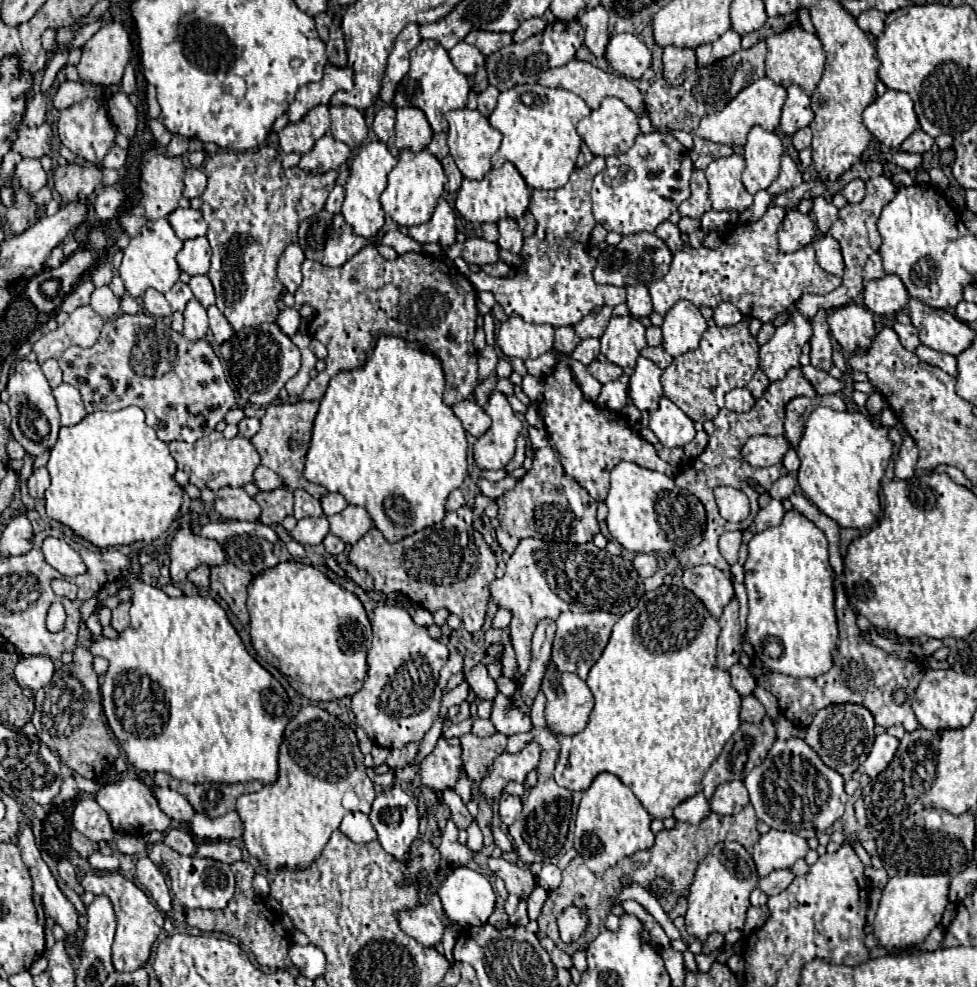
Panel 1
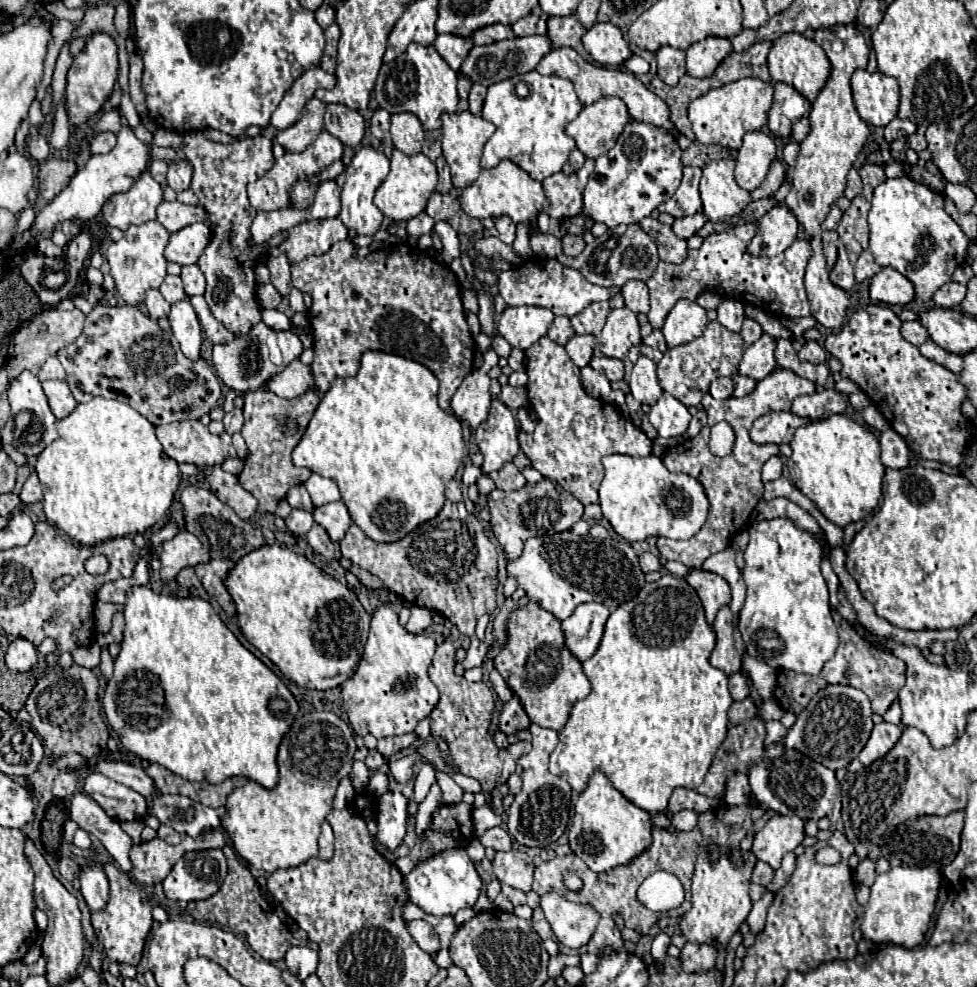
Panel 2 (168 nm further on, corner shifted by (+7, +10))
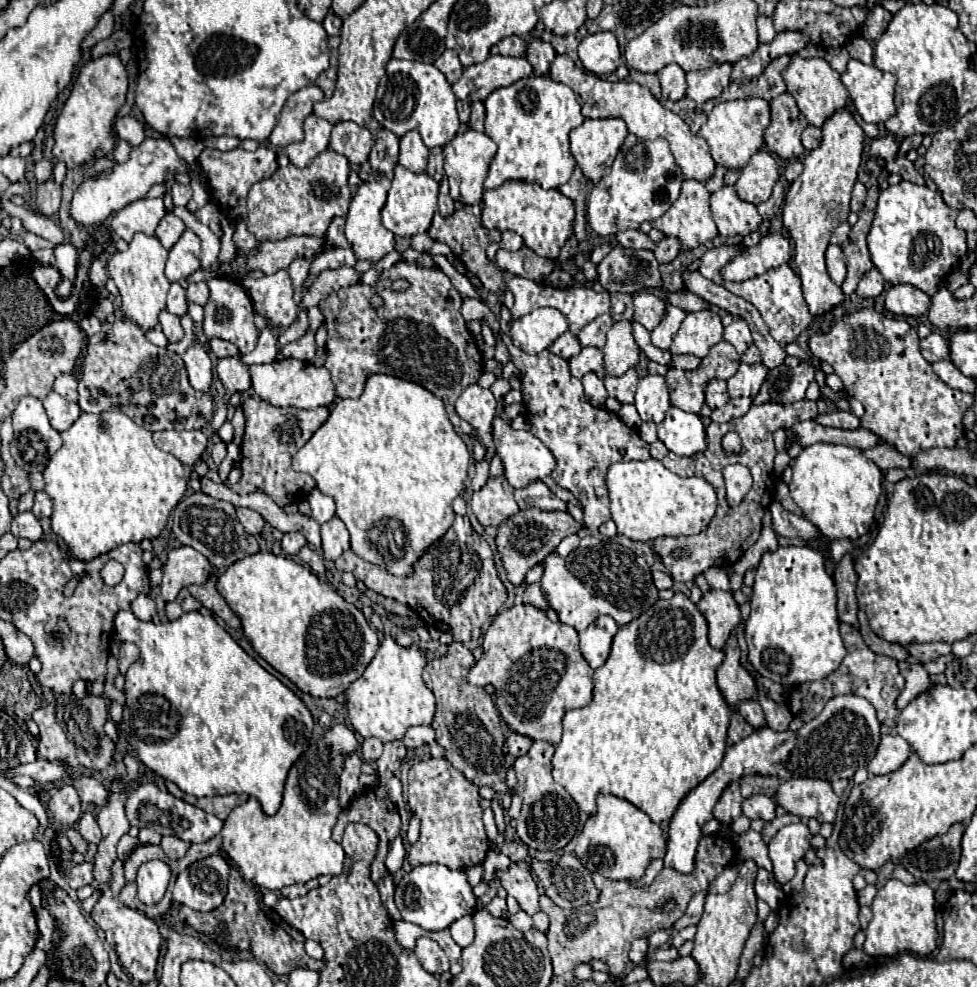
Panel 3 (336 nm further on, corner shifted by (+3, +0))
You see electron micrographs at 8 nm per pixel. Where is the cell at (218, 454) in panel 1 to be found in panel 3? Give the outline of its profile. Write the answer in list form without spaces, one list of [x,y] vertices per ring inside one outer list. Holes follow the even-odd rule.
[[[163,430],[155,432],[153,440],[161,450],[171,452],[185,466],[195,466],[201,460],[209,442],[201,430]]]

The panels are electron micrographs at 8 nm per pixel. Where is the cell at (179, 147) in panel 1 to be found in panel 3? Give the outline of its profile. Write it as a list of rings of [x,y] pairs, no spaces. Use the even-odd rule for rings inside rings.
[[[141,198],[123,210],[119,210],[113,216],[111,228],[113,232],[123,238],[125,242],[131,242],[135,232],[143,232],[147,236],[155,234],[155,228],[159,220],[167,214],[163,206],[163,198]]]

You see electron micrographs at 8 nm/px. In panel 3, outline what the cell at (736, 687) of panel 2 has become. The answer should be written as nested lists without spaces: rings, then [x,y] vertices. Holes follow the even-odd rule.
[[[741,700],[737,704],[737,712],[753,726],[753,728],[761,728],[765,726],[765,716],[763,716],[763,708],[759,706],[757,700]]]

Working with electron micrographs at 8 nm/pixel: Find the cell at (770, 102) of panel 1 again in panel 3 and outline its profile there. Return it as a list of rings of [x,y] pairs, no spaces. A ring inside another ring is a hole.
[[[739,98],[729,102],[719,102],[701,126],[699,136],[709,144],[711,158],[725,168],[743,168],[749,158],[759,152],[765,144],[763,132],[771,122],[771,106],[763,98]]]

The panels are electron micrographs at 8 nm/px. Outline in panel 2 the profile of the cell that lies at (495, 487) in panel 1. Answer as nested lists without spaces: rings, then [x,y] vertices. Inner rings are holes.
[[[505,464],[501,470],[497,470],[497,472],[491,472],[491,478],[495,480],[495,484],[497,484],[497,488],[499,490],[519,490],[519,488],[523,488],[525,484],[527,484],[527,480],[525,480],[525,476],[517,470],[517,466],[515,464]]]

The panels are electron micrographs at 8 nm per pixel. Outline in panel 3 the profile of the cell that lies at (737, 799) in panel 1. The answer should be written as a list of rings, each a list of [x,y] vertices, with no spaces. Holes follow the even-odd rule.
[[[753,794],[753,796],[745,798],[743,814],[749,820],[761,818],[765,822],[771,822],[775,818],[775,802],[769,796],[765,796],[765,794]]]

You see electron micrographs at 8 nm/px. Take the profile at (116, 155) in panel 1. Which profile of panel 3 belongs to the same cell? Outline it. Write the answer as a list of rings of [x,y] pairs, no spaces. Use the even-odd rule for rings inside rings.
[[[117,140],[113,152],[111,152],[111,158],[115,162],[125,162],[129,158],[129,152],[131,152],[131,146],[125,142],[125,140]]]

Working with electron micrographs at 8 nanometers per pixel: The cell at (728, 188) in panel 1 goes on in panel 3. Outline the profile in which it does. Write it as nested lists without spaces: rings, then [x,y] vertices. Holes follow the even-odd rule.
[[[727,184],[711,194],[711,212],[721,236],[749,234],[761,224],[761,216],[757,208],[745,200],[741,200],[735,192],[735,186]]]

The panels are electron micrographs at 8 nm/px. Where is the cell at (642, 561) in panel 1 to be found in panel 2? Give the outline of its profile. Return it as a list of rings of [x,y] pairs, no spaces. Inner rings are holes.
[[[651,552],[641,554],[641,556],[639,556],[639,560],[641,560],[641,570],[643,570],[645,574],[647,574],[647,572],[655,572],[655,570],[659,570],[659,568],[661,568],[659,558],[657,558],[655,554],[651,554]]]

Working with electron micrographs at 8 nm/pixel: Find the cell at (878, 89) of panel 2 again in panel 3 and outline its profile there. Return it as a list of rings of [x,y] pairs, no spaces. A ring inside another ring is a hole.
[[[849,60],[847,72],[841,74],[855,110],[865,122],[877,124],[883,128],[885,118],[891,118],[897,112],[895,106],[895,76],[867,66],[859,60]]]

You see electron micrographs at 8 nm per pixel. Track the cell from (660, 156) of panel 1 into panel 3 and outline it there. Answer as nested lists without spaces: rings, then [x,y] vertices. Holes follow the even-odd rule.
[[[629,134],[615,156],[611,174],[601,178],[587,198],[587,222],[599,236],[615,236],[621,230],[639,228],[643,222],[651,222],[665,214],[669,206],[679,198],[683,174],[669,150],[667,140],[643,140]]]

